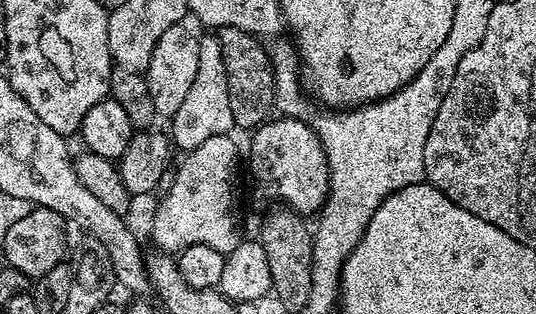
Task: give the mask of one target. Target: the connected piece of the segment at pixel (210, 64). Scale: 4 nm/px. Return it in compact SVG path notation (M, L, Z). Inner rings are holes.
M215 35L202 36L199 40L199 68L195 70L195 80L188 95L183 98L183 104L171 118L171 125L172 144L181 151L199 147L199 143L207 143L207 139L215 139L215 135L234 132L231 99L227 95L227 70L223 67L223 51L219 51L219 39Z

